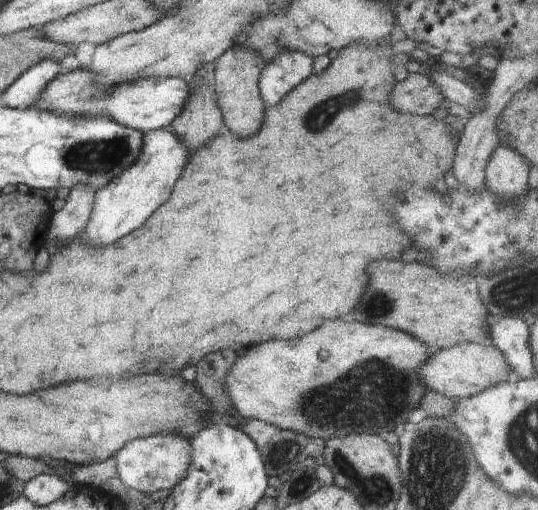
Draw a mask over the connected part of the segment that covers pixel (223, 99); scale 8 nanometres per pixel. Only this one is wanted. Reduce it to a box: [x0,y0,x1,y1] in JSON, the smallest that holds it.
[211,46,267,135]

